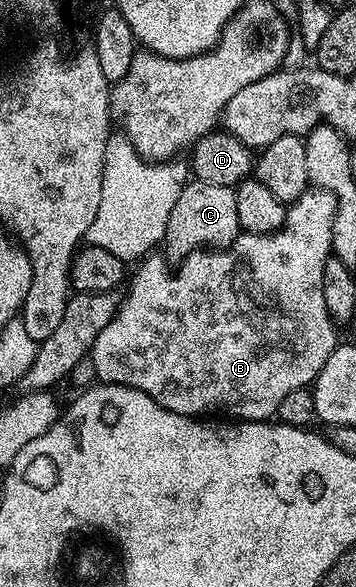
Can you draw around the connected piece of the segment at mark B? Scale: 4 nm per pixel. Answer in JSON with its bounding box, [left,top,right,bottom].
[89,188,337,422]

